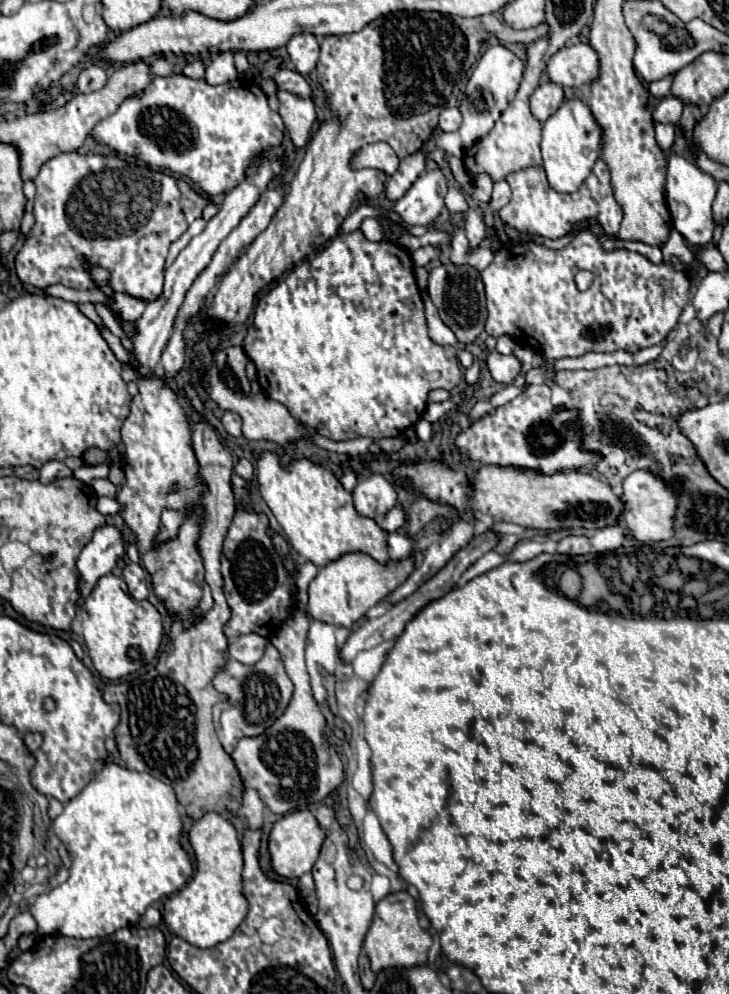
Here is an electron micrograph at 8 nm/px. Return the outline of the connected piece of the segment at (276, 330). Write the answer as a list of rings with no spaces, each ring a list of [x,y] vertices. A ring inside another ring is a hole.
[[[353,231],[347,235],[339,233],[337,237],[333,237],[327,243],[327,247],[323,247],[315,255],[309,255],[299,267],[295,267],[287,275],[287,279],[277,283],[277,287],[273,287],[269,293],[261,295],[257,301],[257,307],[255,307],[253,325],[247,329],[243,349],[245,349],[247,357],[257,367],[257,381],[259,381],[263,393],[267,397],[271,397],[273,401],[283,403],[301,425],[305,425],[305,427],[309,427],[309,429],[317,431],[319,435],[333,439],[333,441],[347,441],[347,439],[355,439],[355,437],[371,437],[373,441],[379,441],[383,437],[397,437],[405,429],[413,427],[423,417],[429,391],[433,391],[433,389],[451,391],[461,381],[461,371],[457,365],[455,349],[437,345],[427,335],[425,309],[423,309],[423,301],[421,301],[419,289],[415,283],[411,253],[407,249],[395,245],[393,241],[369,241],[369,239],[365,239],[365,235],[361,231]],[[428,373],[439,373],[439,377],[435,381],[430,381]]]

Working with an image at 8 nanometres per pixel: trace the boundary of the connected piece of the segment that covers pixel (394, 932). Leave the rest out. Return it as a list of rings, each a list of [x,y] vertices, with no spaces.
[[[407,891],[391,893],[389,897],[377,903],[373,925],[365,937],[365,953],[371,959],[371,969],[375,973],[391,967],[409,969],[427,965],[427,951],[431,949],[431,943],[431,933],[419,925],[417,901]]]

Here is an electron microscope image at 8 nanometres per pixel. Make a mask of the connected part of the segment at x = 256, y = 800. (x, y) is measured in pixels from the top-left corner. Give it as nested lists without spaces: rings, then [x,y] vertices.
[[[245,789],[243,793],[243,803],[241,803],[241,813],[251,829],[261,827],[261,813],[263,813],[263,801],[255,789]]]

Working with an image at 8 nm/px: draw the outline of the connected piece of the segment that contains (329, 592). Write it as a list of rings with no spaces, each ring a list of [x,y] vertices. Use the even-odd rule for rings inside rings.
[[[347,553],[337,561],[320,567],[317,577],[309,585],[309,603],[307,611],[315,621],[351,627],[359,621],[371,607],[375,607],[381,599],[385,599],[393,589],[397,589],[411,573],[413,557],[397,563],[381,565],[365,553]]]

